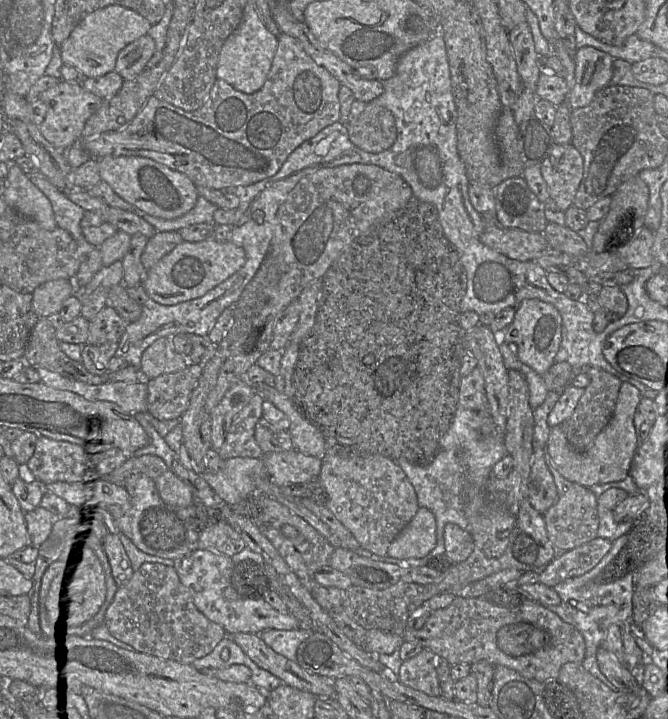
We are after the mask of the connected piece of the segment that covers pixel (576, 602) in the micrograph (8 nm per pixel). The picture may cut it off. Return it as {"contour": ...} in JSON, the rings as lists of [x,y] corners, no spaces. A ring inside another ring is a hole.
{"contour":[[[624,534],[614,540],[607,554],[591,570],[573,580],[567,579],[554,586],[553,589],[559,594],[562,602],[550,608],[564,622],[573,625],[582,634],[586,644],[586,655],[581,665],[608,687],[615,687],[615,685],[600,671],[596,653],[602,646],[606,631],[611,624],[632,622],[632,595],[635,588],[633,574],[627,574],[613,582],[600,582],[598,576],[626,543],[627,537]]]}

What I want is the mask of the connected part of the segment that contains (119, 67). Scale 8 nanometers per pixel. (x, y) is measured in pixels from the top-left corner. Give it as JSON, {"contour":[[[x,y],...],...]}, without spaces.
{"contour":[[[143,35],[123,48],[117,56],[115,69],[124,80],[139,75],[155,52],[155,42],[148,35]]]}

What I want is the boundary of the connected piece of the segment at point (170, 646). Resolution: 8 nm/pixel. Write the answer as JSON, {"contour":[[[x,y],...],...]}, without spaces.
{"contour":[[[159,563],[143,564],[138,571],[134,571],[127,585],[118,587],[105,617],[105,627],[115,639],[129,645],[136,652],[183,664],[192,664],[209,655],[228,636],[223,627],[207,619],[196,608],[191,594],[180,582],[175,569]]]}

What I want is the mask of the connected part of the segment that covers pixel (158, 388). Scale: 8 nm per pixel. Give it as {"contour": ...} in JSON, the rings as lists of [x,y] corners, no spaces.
{"contour":[[[189,364],[184,370],[148,380],[147,412],[159,421],[180,419],[202,371],[202,365]]]}

